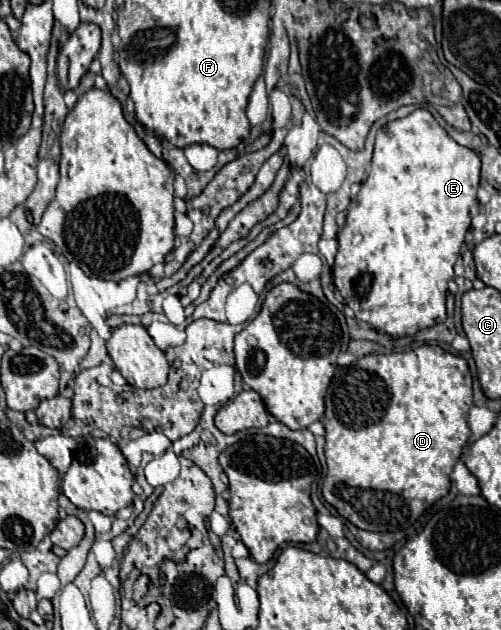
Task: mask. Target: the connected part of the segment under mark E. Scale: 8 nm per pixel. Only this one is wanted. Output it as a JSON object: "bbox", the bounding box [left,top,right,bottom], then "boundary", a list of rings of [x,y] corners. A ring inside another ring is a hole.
{"bbox":[333,109,481,339],"boundary":[[[427,109],[387,123],[377,131],[373,163],[361,191],[347,211],[347,223],[337,235],[339,251],[333,265],[333,283],[357,321],[369,323],[393,339],[415,335],[445,321],[447,283],[471,221],[479,213],[477,187],[481,160],[475,151],[455,143]]]}

